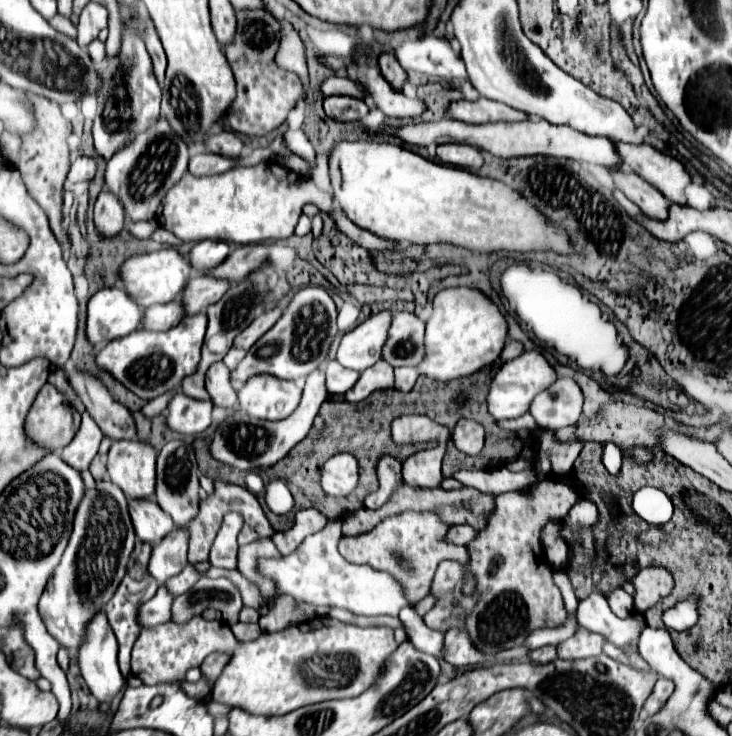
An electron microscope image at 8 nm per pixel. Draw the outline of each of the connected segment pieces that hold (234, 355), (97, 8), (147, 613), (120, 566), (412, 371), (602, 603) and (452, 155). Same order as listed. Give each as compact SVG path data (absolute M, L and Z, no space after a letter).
M232 346L232 348L230 348L230 352L224 356L224 364L232 370L232 368L234 368L234 366L244 358L244 356L246 356L246 352L244 352L244 350L240 350L240 348Z
M90 2L80 14L80 46L86 48L94 38L98 38L98 32L106 26L108 26L106 8L96 2Z
M164 586L158 588L156 596L144 602L138 608L138 622L142 628L154 628L158 624L164 624L170 620L170 602L174 600L172 594Z
M104 476L96 482L96 488L84 492L84 498L74 516L70 542L38 606L50 634L54 634L54 638L62 646L66 646L70 654L78 652L84 638L84 628L90 618L94 618L94 614L102 610L106 602L114 596L118 582L126 574L126 562L132 548L134 528L128 516L126 496L108 476Z
M396 368L394 374L396 374L394 388L400 390L400 392L410 392L412 386L416 384L416 380L418 380L418 370L416 368Z
M594 592L594 594L590 594L586 600L582 600L582 602L578 604L578 622L580 622L584 628L592 630L592 632L604 634L604 636L606 636L612 644L616 644L616 646L630 644L632 650L630 650L630 654L628 654L628 664L634 666L634 668L640 668L640 670L650 668L650 666L638 656L638 650L636 650L636 640L638 640L642 628L646 626L642 614L634 614L634 616L622 620L622 618L618 618L618 616L610 610L606 598L604 598L602 594Z
M442 144L438 146L436 154L444 164L452 164L458 168L468 168L468 170L478 170L484 162L480 150L466 144Z

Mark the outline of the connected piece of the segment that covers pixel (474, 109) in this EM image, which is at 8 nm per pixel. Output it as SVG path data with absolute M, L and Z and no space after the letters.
M480 98L476 102L458 100L450 106L448 114L466 124L488 124L488 122L520 122L528 116L520 110L514 110L502 102Z

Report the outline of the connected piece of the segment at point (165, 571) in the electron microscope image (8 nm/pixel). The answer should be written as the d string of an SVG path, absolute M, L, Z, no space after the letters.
M176 528L152 548L148 572L158 582L166 582L170 576L180 574L188 566L188 558L186 558L188 538L190 538L188 530Z

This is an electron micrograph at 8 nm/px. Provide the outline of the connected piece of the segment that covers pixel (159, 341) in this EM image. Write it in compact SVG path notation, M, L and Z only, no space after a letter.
M206 314L184 316L182 322L166 332L144 332L136 330L124 338L108 342L96 354L96 366L112 374L120 384L124 384L138 398L152 400L168 390L178 388L178 384L194 374L200 362L200 348L206 332Z

